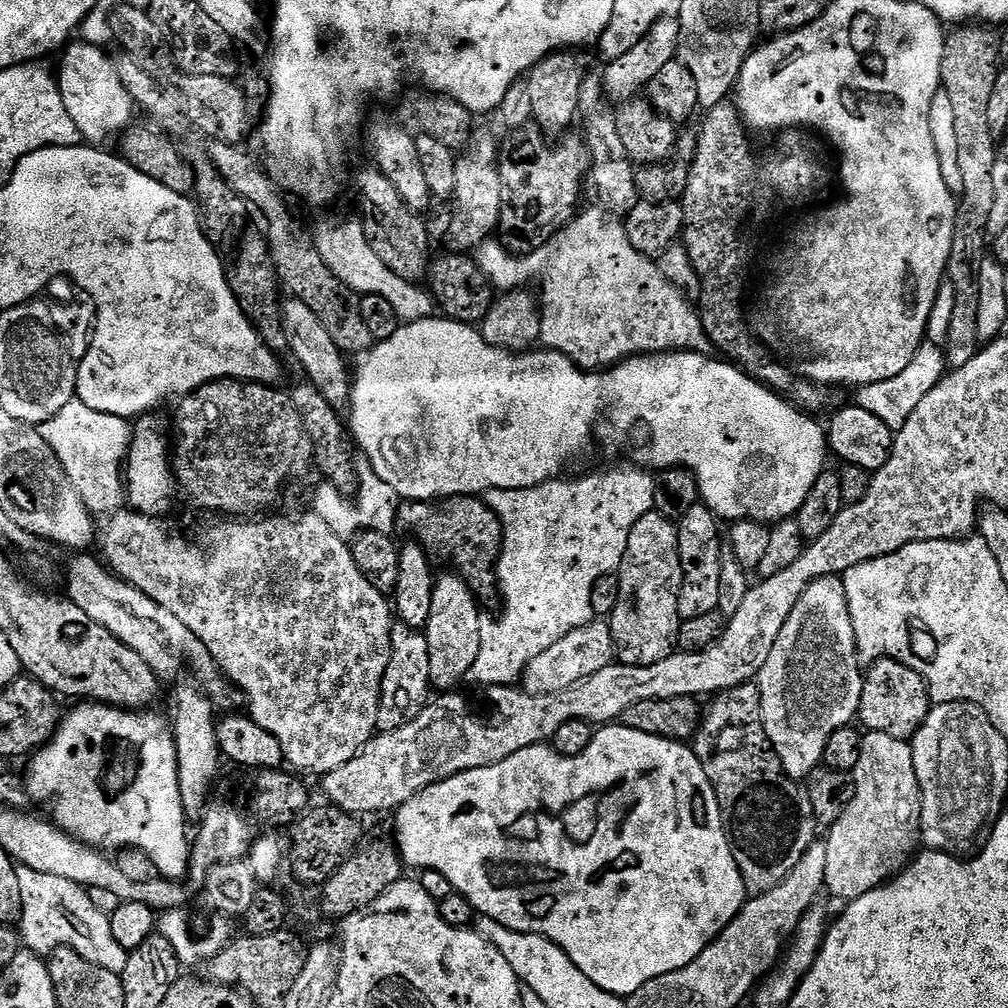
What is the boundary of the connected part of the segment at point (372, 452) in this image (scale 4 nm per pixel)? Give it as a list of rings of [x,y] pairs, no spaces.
[[[429,318],[426,320],[414,320],[405,323],[392,335],[390,338],[381,340],[379,342],[373,343],[370,351],[363,353],[359,357],[360,365],[355,365],[354,368],[354,379],[350,384],[350,409],[352,408],[352,428],[350,424],[350,436],[354,441],[355,447],[360,448],[364,451],[364,456],[368,459],[368,464],[372,467],[372,472],[377,476],[378,479],[384,480],[384,484],[388,488],[393,488],[401,497],[399,498],[404,502],[443,502],[449,498],[459,498],[462,496],[474,496],[479,497],[481,494],[488,491],[489,488],[497,488],[498,490],[522,490],[523,488],[533,488],[539,484],[544,484],[547,480],[559,477],[560,472],[588,443],[592,440],[592,431],[596,428],[596,423],[599,420],[604,420],[604,424],[608,427],[608,433],[604,436],[604,444],[608,448],[616,447],[621,448],[626,455],[629,456],[631,463],[636,466],[644,466],[647,462],[648,456],[652,459],[652,464],[656,467],[656,470],[663,470],[665,468],[683,468],[691,472],[693,479],[696,480],[696,486],[700,491],[700,498],[704,507],[708,508],[713,512],[716,517],[721,521],[728,520],[727,522],[751,522],[753,524],[763,524],[765,526],[773,526],[779,520],[791,521],[795,517],[796,513],[800,511],[802,502],[806,502],[806,498],[810,494],[810,490],[814,490],[814,482],[818,482],[818,478],[826,471],[826,464],[824,464],[824,459],[829,459],[830,453],[828,450],[828,441],[826,439],[826,432],[823,427],[820,428],[811,420],[808,416],[803,416],[799,412],[801,409],[799,407],[791,408],[787,404],[787,399],[781,398],[775,391],[769,390],[763,383],[757,382],[752,379],[751,376],[745,374],[739,367],[733,366],[731,363],[725,362],[723,359],[720,360],[707,360],[706,357],[700,356],[704,354],[699,354],[697,351],[689,350],[687,352],[669,353],[669,354],[645,354],[643,356],[633,357],[630,360],[621,360],[620,363],[612,365],[611,368],[607,370],[585,370],[582,368],[577,368],[575,364],[571,361],[565,359],[560,352],[554,352],[551,350],[528,350],[523,354],[513,354],[511,352],[504,352],[500,348],[494,348],[490,346],[484,337],[480,335],[479,331],[475,327],[460,324],[456,320],[449,320],[447,318]]]

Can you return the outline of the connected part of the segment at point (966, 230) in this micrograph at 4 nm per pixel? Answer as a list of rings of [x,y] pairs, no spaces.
[[[960,26],[949,31],[940,54],[939,87],[950,98],[954,110],[954,135],[958,141],[958,170],[962,170],[962,186],[956,209],[956,228],[952,231],[952,249],[946,269],[947,279],[954,289],[954,310],[950,314],[946,360],[952,368],[961,368],[974,358],[981,343],[977,329],[979,270],[986,256],[986,229],[992,209],[992,171],[998,159],[997,139],[986,118],[1000,52],[996,49],[995,31],[984,26]]]

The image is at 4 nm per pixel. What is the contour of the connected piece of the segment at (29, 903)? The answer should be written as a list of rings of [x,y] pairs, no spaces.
[[[18,871],[18,886],[22,898],[22,918],[18,925],[18,931],[23,947],[27,951],[39,953],[40,948],[47,949],[48,944],[48,912],[60,912],[56,920],[60,925],[56,932],[60,935],[61,945],[84,950],[88,940],[92,940],[99,930],[100,924],[96,919],[101,919],[102,913],[90,902],[88,889],[80,884],[70,882],[66,878],[54,878],[54,874],[42,874],[41,872]]]

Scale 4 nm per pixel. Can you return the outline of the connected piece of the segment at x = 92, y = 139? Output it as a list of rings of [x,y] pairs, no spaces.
[[[69,43],[63,49],[64,57],[60,60],[60,72],[58,71],[58,83],[66,114],[74,118],[74,126],[78,126],[81,137],[92,146],[107,145],[104,144],[107,140],[115,141],[133,123],[132,99],[126,86],[122,86],[122,78],[118,78],[113,57],[108,57],[106,53],[108,52],[87,43]]]

